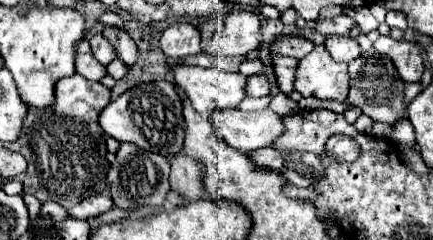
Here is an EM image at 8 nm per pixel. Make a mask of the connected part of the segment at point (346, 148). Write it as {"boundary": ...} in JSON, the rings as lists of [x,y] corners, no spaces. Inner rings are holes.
{"boundary":[[[333,136],[327,142],[327,154],[335,160],[355,160],[359,156],[359,146],[353,138],[347,136]]]}

